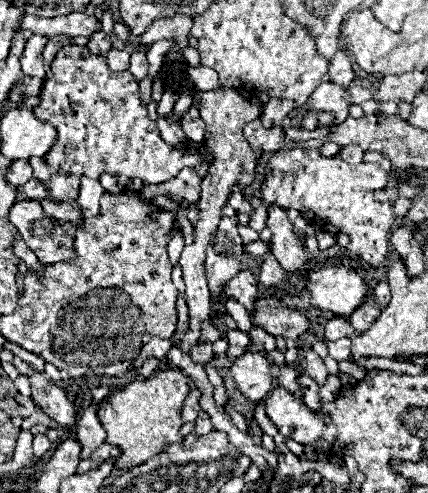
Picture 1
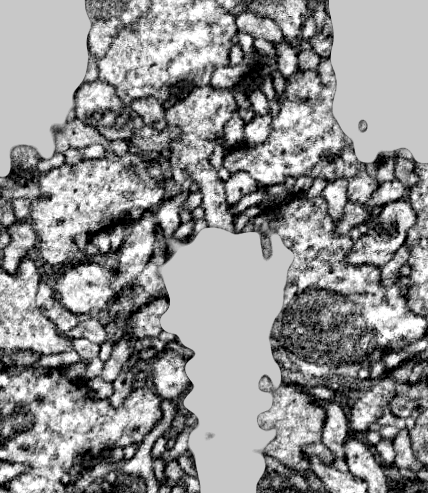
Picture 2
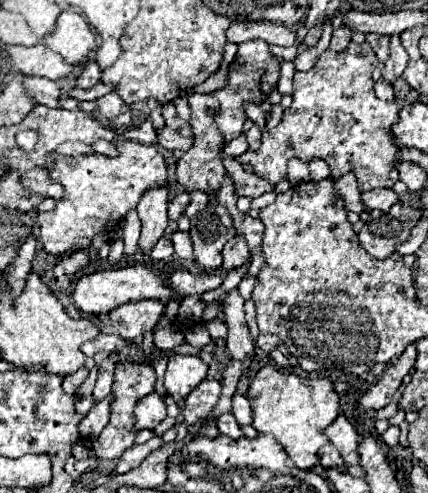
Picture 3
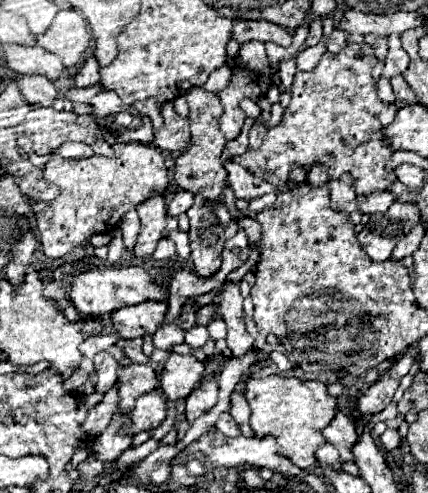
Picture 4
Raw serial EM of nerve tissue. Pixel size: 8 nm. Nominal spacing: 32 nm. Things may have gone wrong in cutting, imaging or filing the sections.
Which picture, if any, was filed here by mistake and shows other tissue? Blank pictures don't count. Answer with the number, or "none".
none

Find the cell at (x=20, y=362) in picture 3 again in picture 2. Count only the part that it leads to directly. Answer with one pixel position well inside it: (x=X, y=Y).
(x=21, y=327)

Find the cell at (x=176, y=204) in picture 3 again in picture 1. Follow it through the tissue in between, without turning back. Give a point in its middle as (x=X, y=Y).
(x=236, y=201)

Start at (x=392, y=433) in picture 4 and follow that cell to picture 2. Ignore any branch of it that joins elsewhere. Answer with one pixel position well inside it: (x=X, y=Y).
(x=385, y=448)

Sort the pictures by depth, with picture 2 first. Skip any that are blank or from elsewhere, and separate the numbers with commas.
2, 1, 4, 3

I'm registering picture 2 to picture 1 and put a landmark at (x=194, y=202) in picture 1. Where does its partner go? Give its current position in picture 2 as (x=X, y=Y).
(x=233, y=202)

